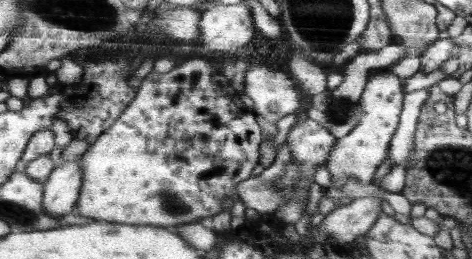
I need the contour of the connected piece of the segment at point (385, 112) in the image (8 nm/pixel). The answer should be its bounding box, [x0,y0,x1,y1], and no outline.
[326,72,405,189]

